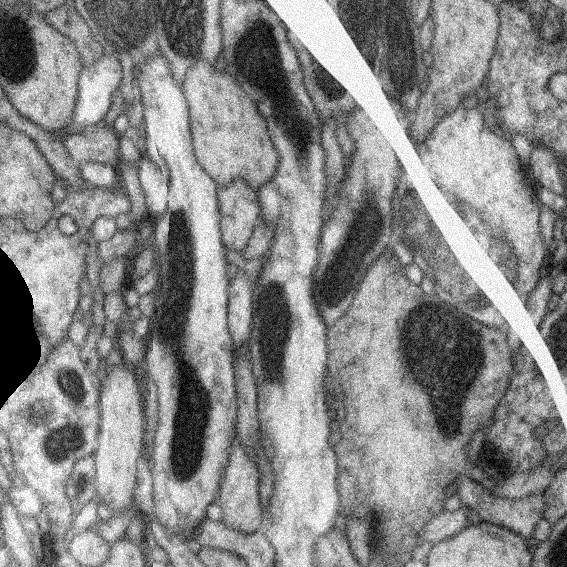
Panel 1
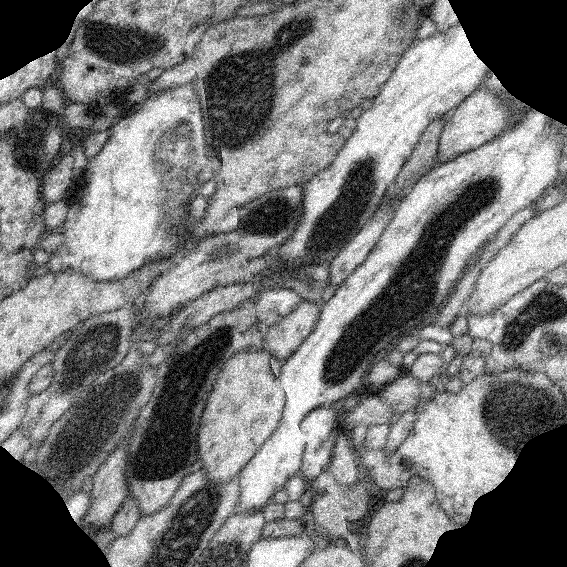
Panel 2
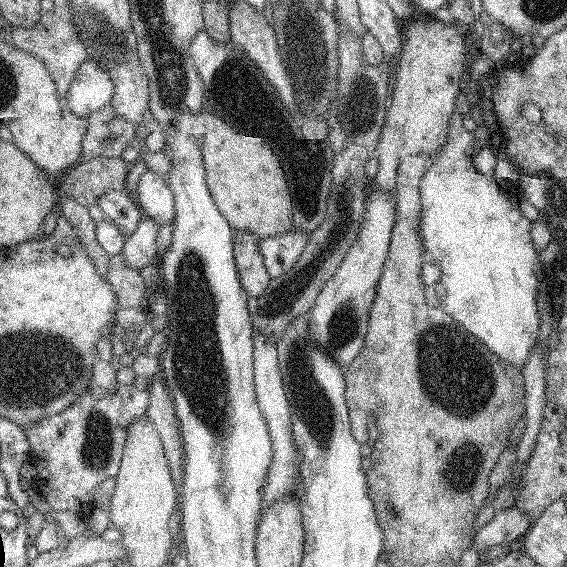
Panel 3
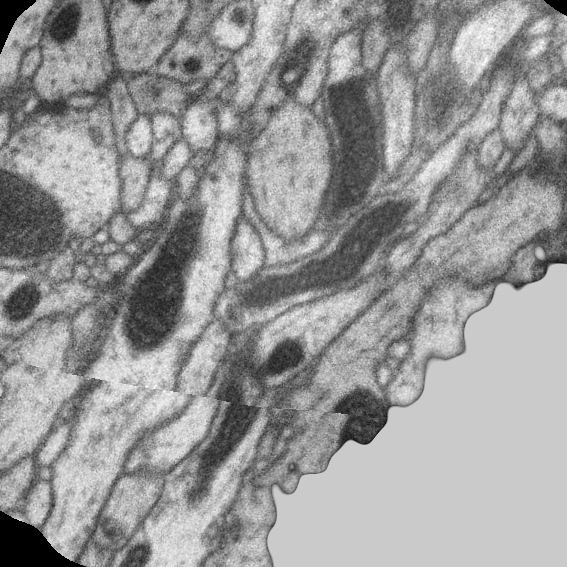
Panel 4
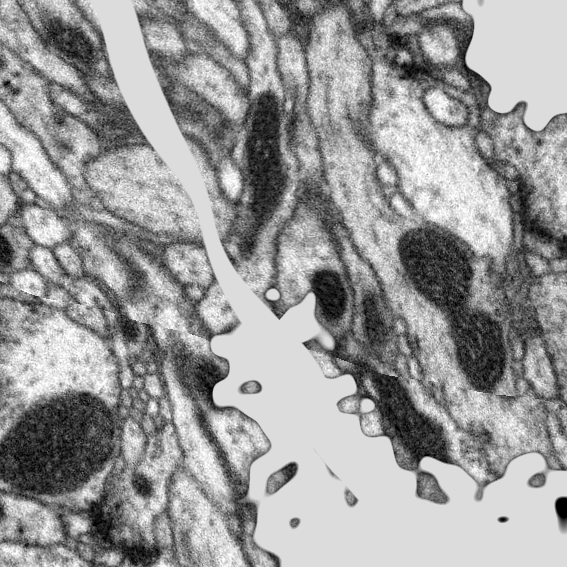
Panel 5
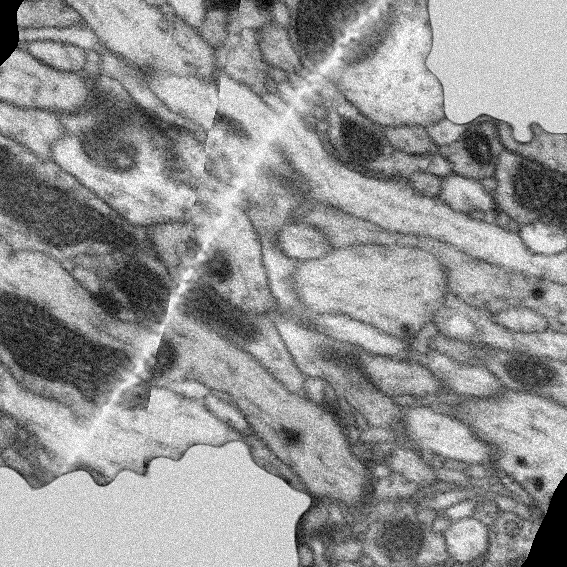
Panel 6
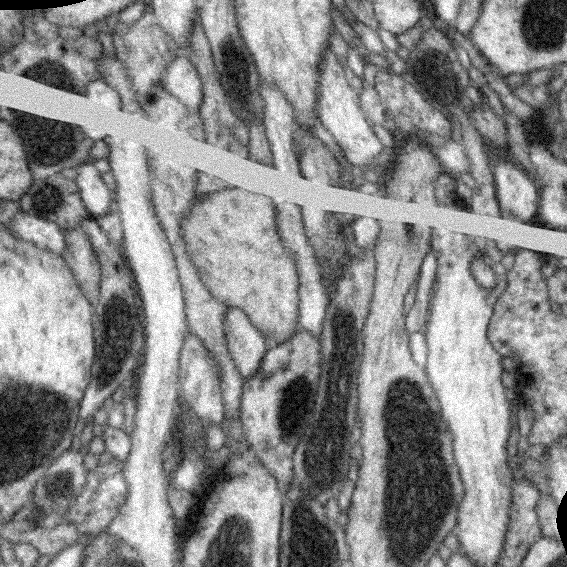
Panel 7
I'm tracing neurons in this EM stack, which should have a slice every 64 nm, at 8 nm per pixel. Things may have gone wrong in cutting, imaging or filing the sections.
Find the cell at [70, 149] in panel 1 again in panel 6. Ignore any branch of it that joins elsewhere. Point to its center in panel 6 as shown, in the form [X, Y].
[473, 155]

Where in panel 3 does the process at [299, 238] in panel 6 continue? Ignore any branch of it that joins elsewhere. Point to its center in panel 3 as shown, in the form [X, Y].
[254, 278]

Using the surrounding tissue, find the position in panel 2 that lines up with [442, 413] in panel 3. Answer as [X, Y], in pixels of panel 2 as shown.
[277, 80]

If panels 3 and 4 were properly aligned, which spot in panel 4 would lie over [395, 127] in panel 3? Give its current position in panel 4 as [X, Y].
[468, 226]

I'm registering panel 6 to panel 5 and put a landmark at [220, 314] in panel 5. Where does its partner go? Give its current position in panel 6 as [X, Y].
[266, 212]

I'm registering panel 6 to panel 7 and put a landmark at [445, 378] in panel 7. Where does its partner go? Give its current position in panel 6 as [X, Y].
[134, 423]

